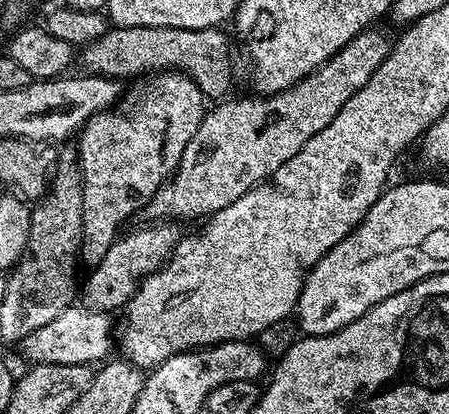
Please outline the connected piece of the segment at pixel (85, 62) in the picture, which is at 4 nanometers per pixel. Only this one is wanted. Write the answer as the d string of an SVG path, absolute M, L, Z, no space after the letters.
M118 26L106 29L99 40L89 43L79 54L79 66L85 74L97 74L100 78L115 78L126 80L136 74L148 75L150 72L165 72L172 68L174 71L189 75L189 78L201 90L209 100L221 100L233 86L233 46L229 38L224 34L224 29L214 28L211 30L184 30L183 28L151 28L150 26L136 26L127 28Z

